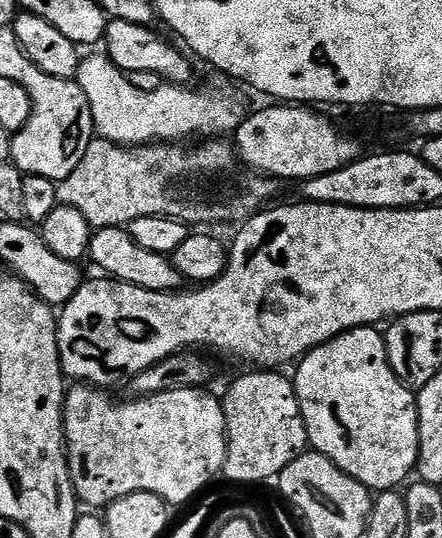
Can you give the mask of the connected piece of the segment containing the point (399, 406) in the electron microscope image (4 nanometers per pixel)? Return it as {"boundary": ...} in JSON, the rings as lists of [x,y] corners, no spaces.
{"boundary":[[[374,326],[354,327],[307,352],[295,369],[295,396],[305,421],[308,444],[372,492],[390,491],[406,484],[407,474],[415,471],[419,459],[419,401],[416,392],[393,373],[384,332]]]}

